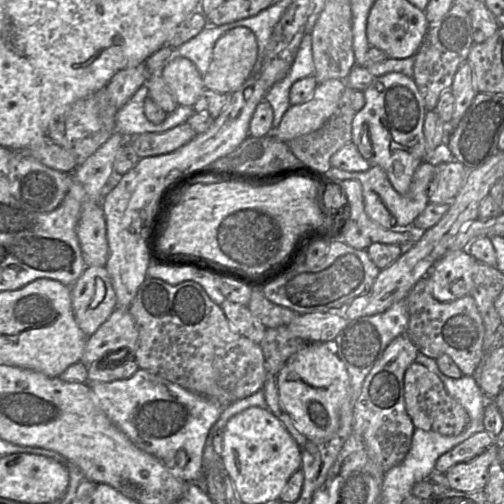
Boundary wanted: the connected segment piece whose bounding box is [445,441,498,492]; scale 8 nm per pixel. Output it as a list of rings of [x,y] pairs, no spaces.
[[[495,441],[477,456],[453,465],[445,472],[450,488],[462,492],[484,490],[489,480],[489,468],[497,459],[497,453]]]

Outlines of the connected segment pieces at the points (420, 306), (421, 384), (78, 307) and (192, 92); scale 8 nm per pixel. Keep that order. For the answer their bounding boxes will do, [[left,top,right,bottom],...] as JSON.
[[406,276,486,376],[404,361,469,436],[71,266,117,337],[162,54,205,106]]

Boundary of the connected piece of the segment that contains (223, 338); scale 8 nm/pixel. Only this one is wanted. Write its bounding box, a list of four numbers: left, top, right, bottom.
[129,277,268,406]

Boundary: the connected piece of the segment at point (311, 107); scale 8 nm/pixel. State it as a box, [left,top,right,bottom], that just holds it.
[270,79,345,142]

